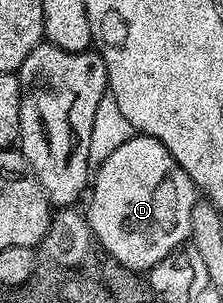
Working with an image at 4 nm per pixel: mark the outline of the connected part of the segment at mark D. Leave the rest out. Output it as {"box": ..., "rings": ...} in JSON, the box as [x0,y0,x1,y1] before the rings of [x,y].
{"box":[88,134,196,274],"rings":[[[136,134],[117,148],[108,162],[96,169],[89,196],[88,219],[94,236],[116,262],[134,272],[142,274],[154,268],[160,258],[190,240],[196,189],[156,138]]]}

